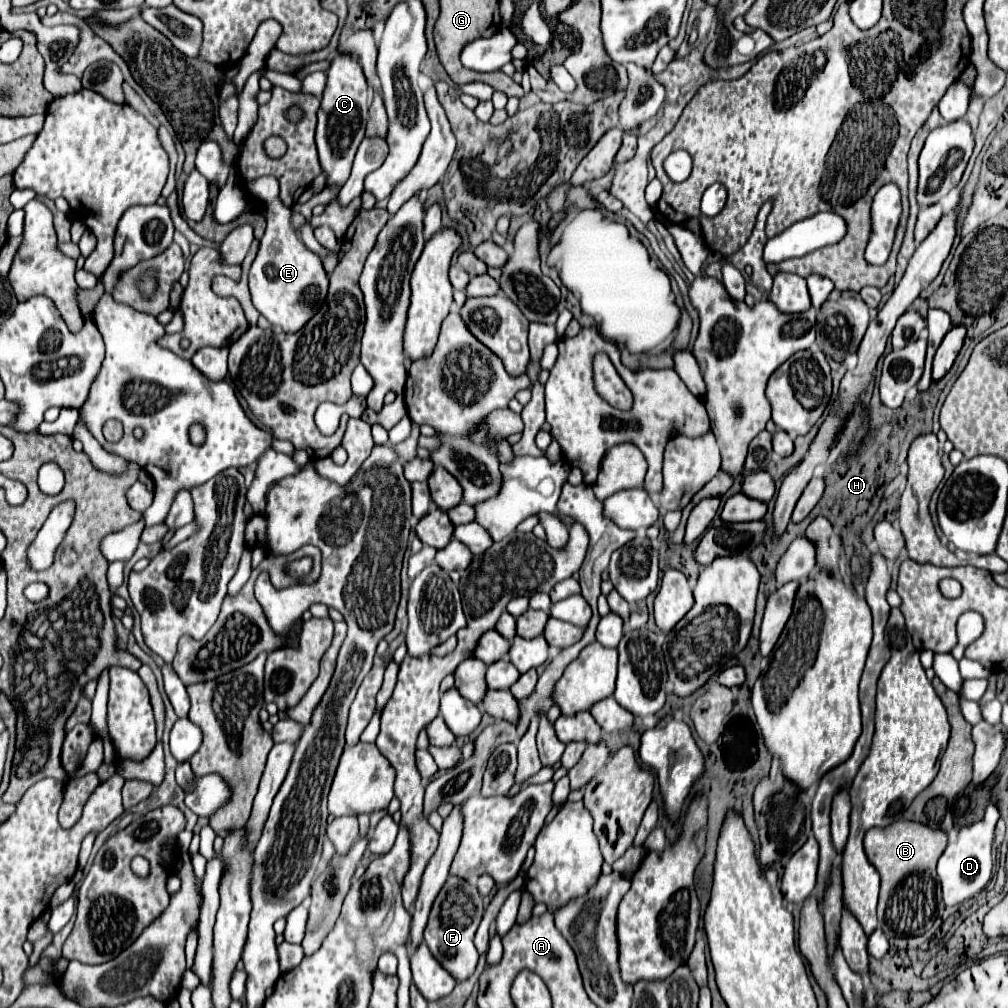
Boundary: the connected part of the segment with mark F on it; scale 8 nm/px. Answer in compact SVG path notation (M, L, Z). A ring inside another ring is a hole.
M449 877L447 883L443 885L443 899L439 901L439 915L429 913L429 923L425 927L423 941L431 949L433 957L457 979L463 981L473 975L475 965L479 961L479 953L473 945L475 931L481 923L481 917L485 913L481 893L477 891L475 885L471 885L465 879Z

